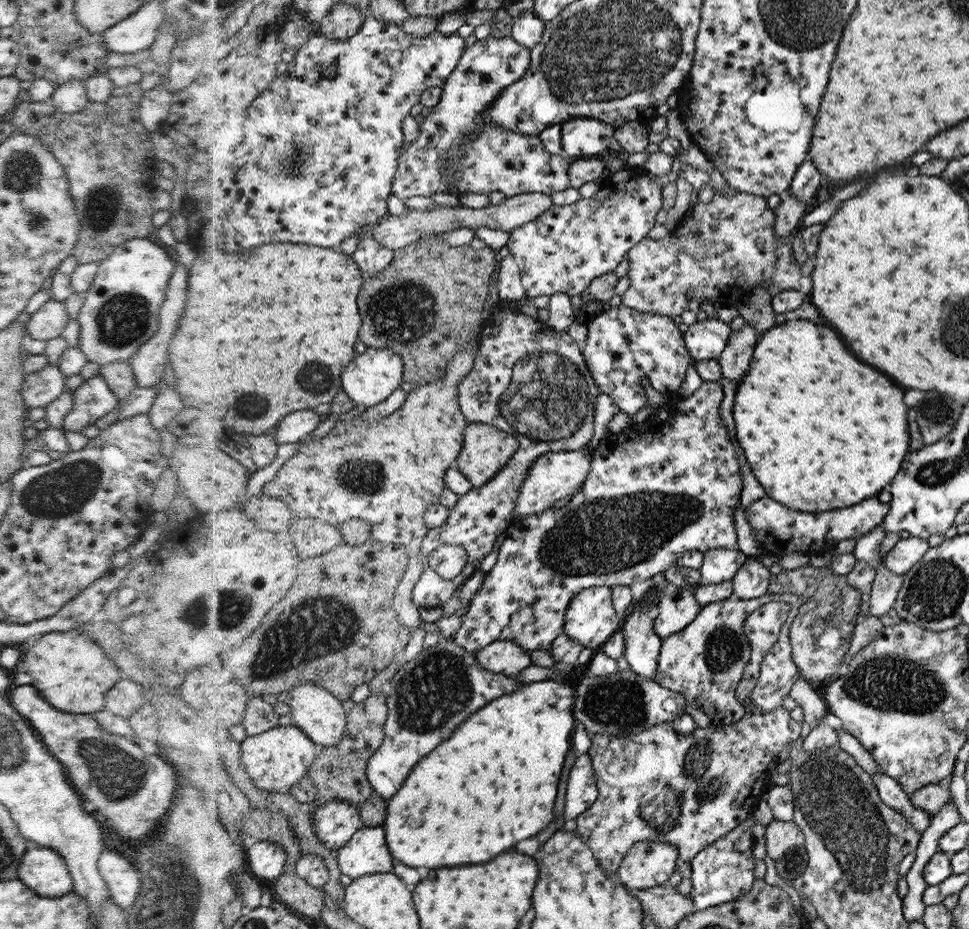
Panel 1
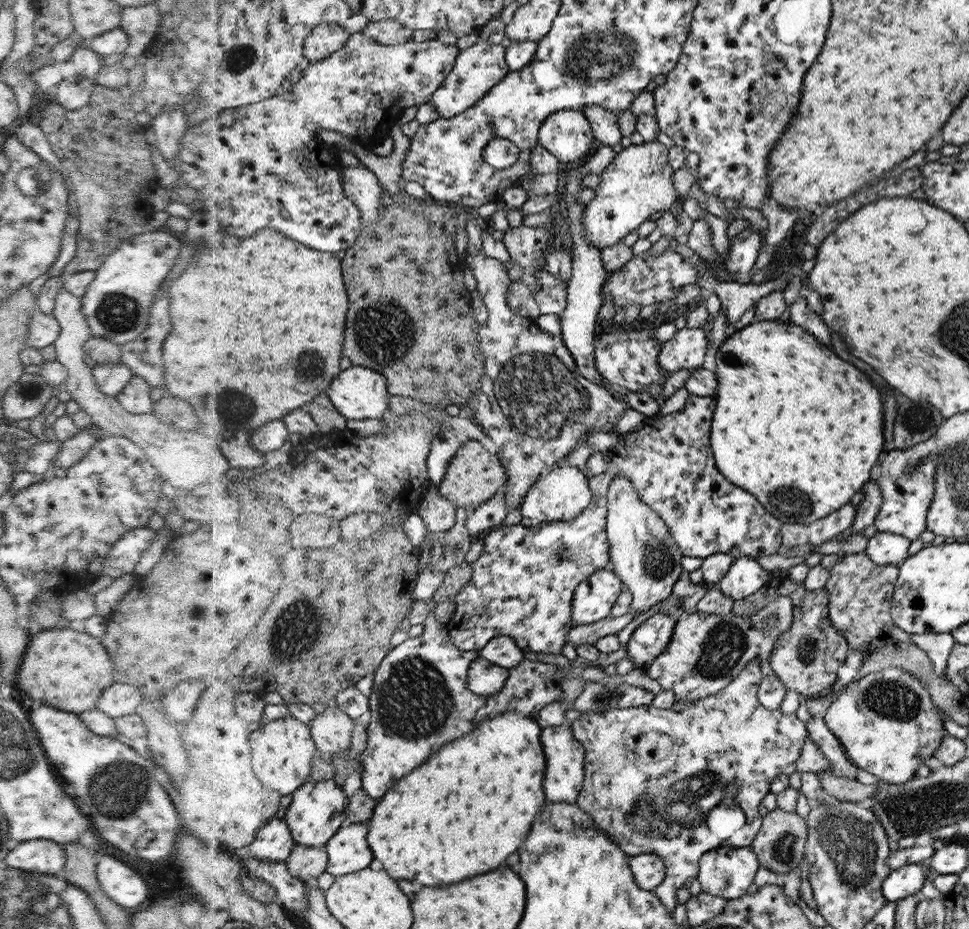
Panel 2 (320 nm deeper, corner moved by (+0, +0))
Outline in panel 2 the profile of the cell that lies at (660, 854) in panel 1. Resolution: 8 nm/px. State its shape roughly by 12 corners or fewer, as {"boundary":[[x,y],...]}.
{"boundary":[[654,853],[633,857],[635,882],[654,892],[666,880],[667,866]]}

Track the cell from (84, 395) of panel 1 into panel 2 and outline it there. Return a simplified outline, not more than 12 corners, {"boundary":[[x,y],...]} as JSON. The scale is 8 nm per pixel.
{"boundary":[[126,363],[99,364],[91,372],[99,390],[117,397],[133,374]]}

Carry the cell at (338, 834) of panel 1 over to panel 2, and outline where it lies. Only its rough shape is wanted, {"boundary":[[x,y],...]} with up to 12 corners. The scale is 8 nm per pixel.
{"boundary":[[336,779],[310,780],[283,817],[300,845],[325,848],[351,798]]}

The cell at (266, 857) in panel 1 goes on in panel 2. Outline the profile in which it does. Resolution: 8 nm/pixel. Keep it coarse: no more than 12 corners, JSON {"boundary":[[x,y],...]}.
{"boundary":[[285,817],[259,830],[247,851],[262,862],[289,862],[299,845]]}

